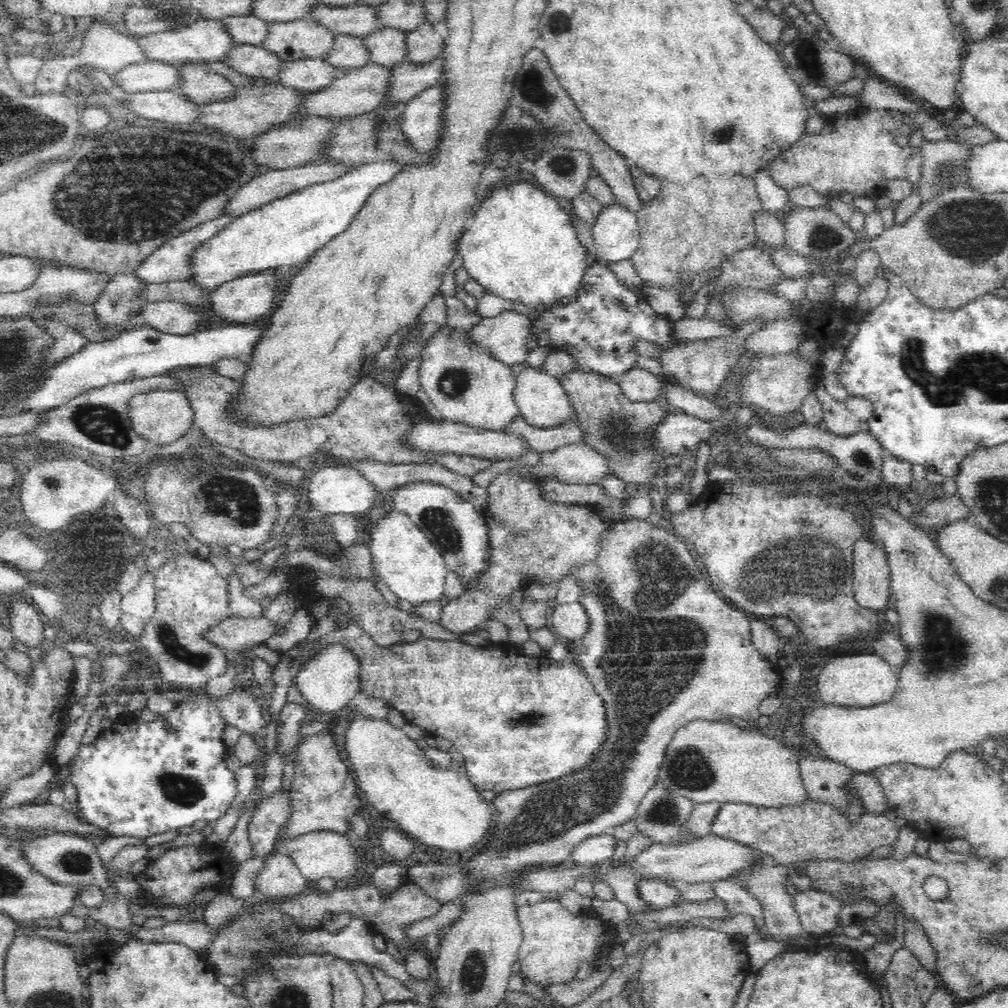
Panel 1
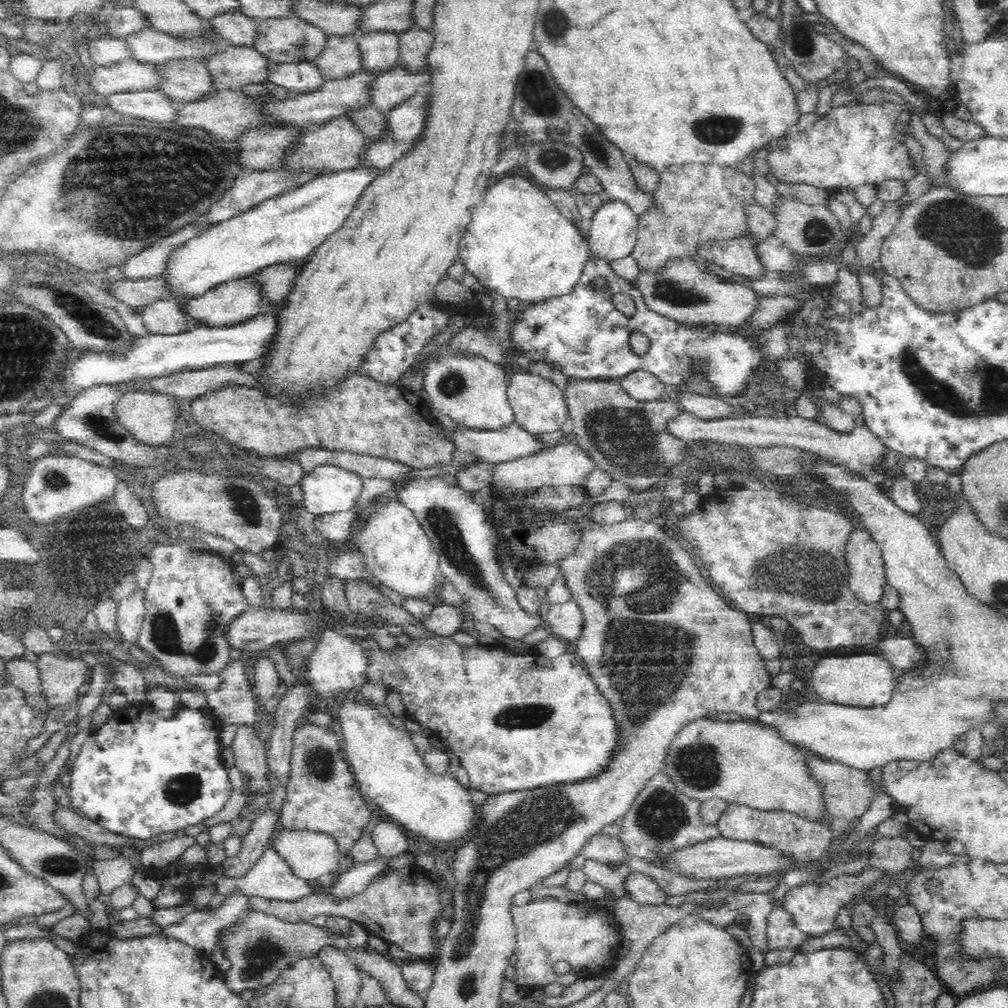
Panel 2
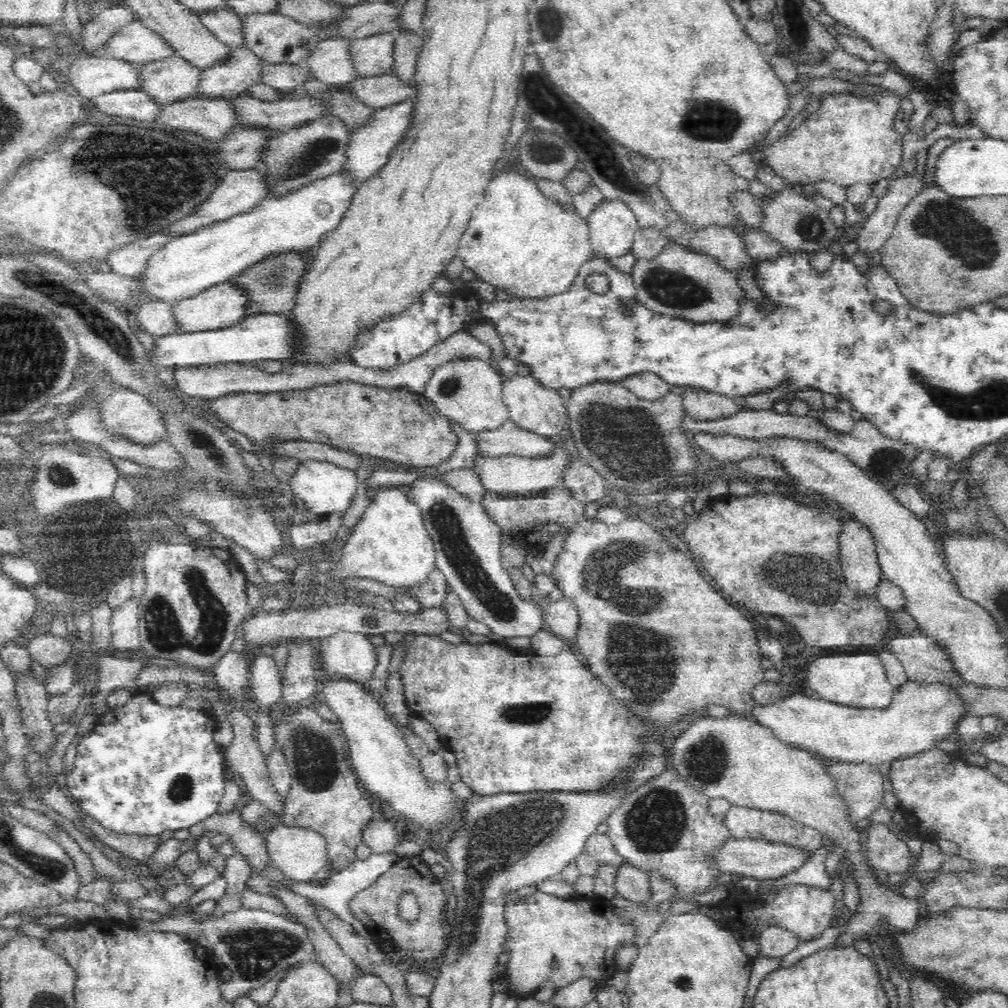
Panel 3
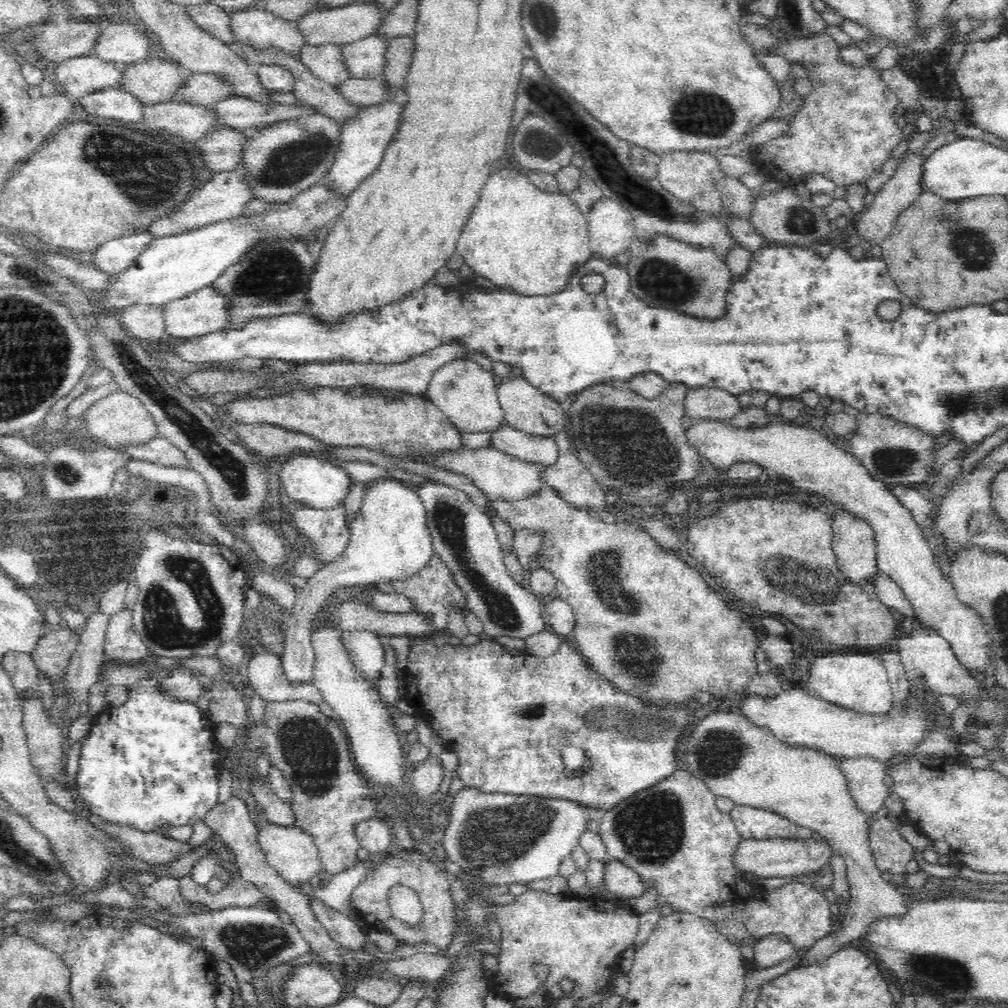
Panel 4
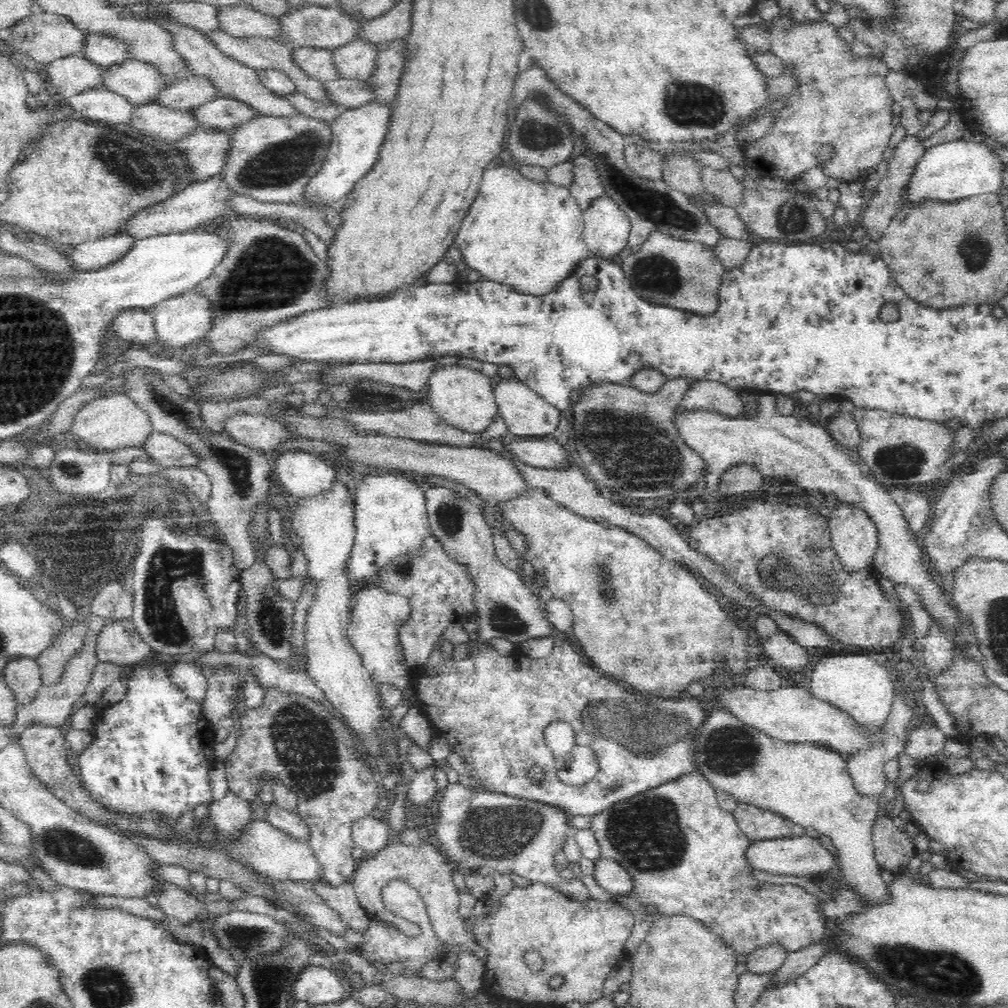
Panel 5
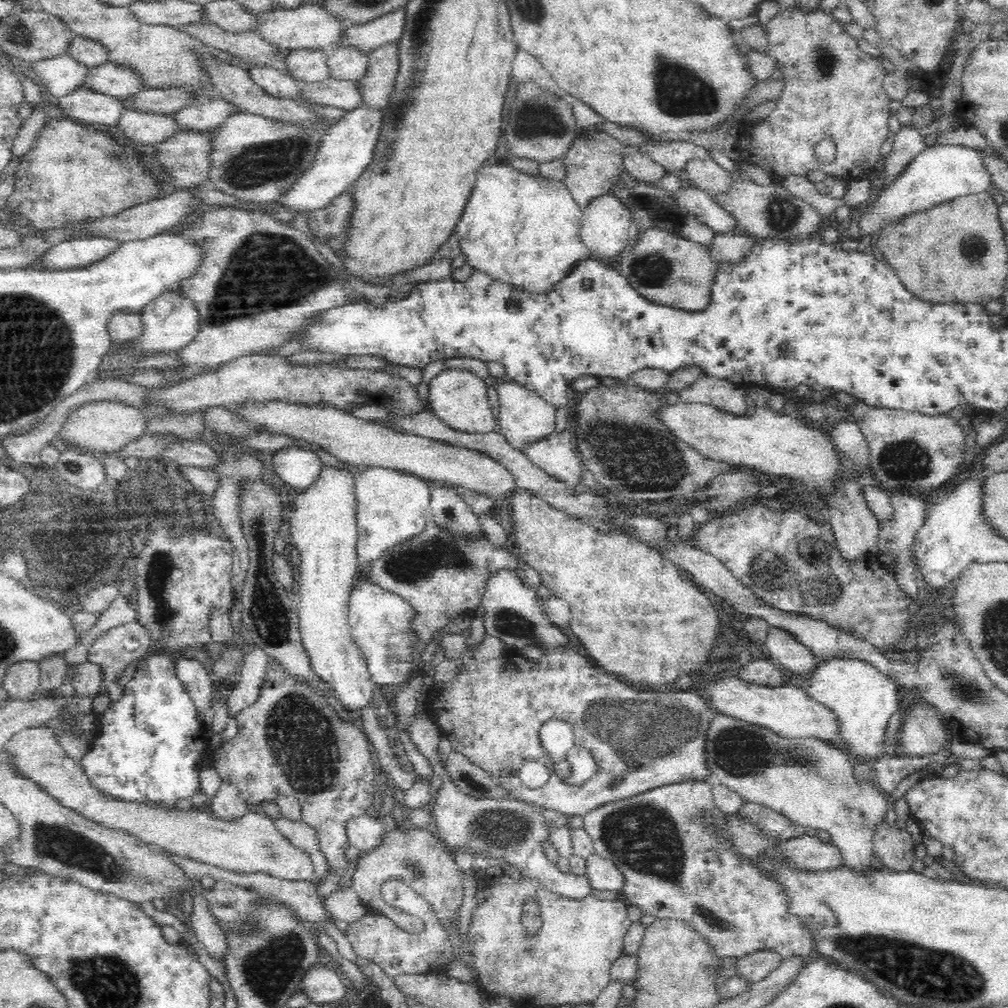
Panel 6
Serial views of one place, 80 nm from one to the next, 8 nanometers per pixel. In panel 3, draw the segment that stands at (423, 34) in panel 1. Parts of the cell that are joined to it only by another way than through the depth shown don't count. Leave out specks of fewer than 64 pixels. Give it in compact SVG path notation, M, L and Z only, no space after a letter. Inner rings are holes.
M397 32L394 34L391 46L390 73L401 82L412 82L415 60L421 49L422 35L411 32Z

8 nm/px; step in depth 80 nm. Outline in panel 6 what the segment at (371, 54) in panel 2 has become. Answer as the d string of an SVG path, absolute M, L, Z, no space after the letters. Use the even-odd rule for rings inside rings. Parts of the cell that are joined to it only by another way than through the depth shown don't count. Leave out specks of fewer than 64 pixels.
M350 47L328 51L326 66L332 80L356 82L366 74L368 54Z

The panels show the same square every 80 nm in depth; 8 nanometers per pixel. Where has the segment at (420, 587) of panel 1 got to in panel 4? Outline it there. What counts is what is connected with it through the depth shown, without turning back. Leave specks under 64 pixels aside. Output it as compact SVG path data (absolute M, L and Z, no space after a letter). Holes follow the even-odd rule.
M394 477L385 479L376 479L372 486L364 490L362 496L362 506L360 511L356 512L352 520L350 533L350 544L344 554L334 560L334 563L316 571L305 583L304 588L298 590L294 608L292 608L292 617L288 624L286 634L285 654L281 657L284 673L287 680L293 682L313 682L314 680L314 649L311 644L311 633L313 632L313 622L322 607L322 603L327 596L340 587L354 587L367 585L370 583L385 585L388 581L398 577L407 577L414 571L417 571L422 565L428 562L433 554L433 538L428 528L426 507L422 502L418 491L406 486L404 482L394 479Z

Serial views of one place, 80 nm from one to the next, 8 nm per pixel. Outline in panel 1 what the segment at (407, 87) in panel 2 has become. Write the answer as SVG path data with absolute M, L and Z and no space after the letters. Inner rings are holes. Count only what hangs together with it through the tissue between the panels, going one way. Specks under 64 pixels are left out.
M439 58L429 63L417 64L411 60L391 68L391 87L384 103L402 103L412 100L424 89L436 86L443 71Z

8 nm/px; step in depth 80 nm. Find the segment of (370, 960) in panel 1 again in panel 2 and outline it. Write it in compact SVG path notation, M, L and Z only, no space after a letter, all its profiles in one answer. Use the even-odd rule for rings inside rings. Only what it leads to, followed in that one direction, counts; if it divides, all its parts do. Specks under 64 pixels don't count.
M252 911L245 921L233 924L219 934L219 940L225 946L225 955L231 962L231 969L222 974L222 980L238 995L242 990L254 990L258 986L272 984L296 960L318 956L323 948L334 947L346 954L348 951L369 951L369 937L365 926L356 921L350 922L346 934L332 934L321 922L315 925L291 923L263 912Z

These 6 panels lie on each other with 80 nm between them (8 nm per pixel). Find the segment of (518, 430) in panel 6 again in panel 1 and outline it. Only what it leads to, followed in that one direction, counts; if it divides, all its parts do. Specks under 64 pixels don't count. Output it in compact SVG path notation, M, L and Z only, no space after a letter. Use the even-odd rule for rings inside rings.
M522 366L517 371L513 395L523 420L532 427L554 428L554 426L566 422L575 415L574 406L572 406L560 379L548 374L542 368Z

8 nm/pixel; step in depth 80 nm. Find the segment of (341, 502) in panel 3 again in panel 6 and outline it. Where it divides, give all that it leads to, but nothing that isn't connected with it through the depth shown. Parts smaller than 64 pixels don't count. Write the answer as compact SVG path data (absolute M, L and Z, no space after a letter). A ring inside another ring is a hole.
M288 445L272 455L272 466L284 488L301 491L317 479L322 462L315 448Z

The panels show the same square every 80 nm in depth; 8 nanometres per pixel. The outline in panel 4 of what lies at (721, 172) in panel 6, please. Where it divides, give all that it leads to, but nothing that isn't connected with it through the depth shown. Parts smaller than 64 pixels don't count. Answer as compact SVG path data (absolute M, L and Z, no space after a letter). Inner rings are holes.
M730 176L718 177L714 182L714 187L722 199L723 208L747 218L752 210L754 202L754 192L752 192L739 178Z

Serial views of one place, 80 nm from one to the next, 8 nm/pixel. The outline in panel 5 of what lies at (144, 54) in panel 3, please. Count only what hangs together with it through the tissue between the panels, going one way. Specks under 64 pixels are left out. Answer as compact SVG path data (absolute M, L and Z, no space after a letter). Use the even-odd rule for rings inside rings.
M87 34L83 38L80 53L87 62L102 66L116 65L128 60L125 46L103 34Z

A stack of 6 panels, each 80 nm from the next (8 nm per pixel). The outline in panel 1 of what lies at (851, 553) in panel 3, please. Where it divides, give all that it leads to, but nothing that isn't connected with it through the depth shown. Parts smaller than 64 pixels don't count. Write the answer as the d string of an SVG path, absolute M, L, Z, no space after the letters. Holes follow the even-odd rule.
M862 537L853 546L853 591L859 606L875 612L889 609L891 570L886 552Z

